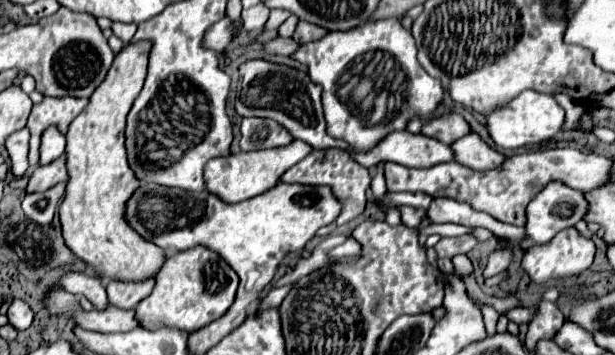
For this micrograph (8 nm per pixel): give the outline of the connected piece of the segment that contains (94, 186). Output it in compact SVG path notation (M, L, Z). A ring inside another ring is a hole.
M149 41L125 45L115 57L105 81L95 89L87 107L73 119L67 131L65 157L69 181L59 207L63 239L103 279L121 277L121 281L141 281L141 277L155 277L157 269L165 263L165 251L145 241L125 219L127 201L139 187L135 173L127 165L125 117L145 81L147 57Z

